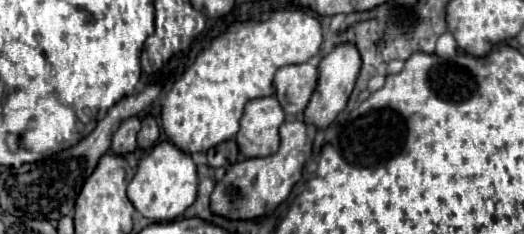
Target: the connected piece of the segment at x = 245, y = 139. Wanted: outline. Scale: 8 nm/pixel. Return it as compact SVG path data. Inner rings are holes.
M276 97L248 101L236 135L238 147L246 157L266 157L278 151L278 127L284 123L284 111Z

